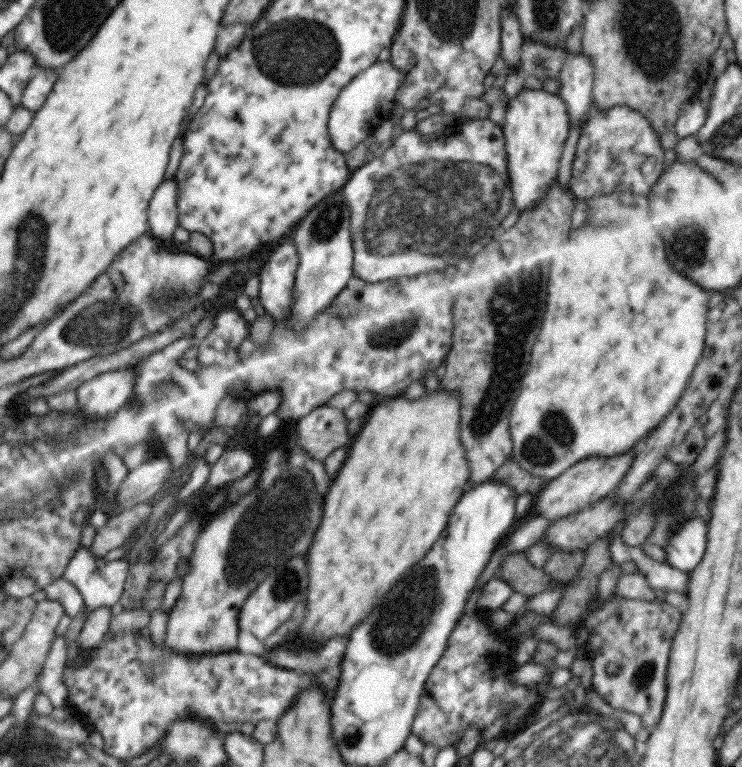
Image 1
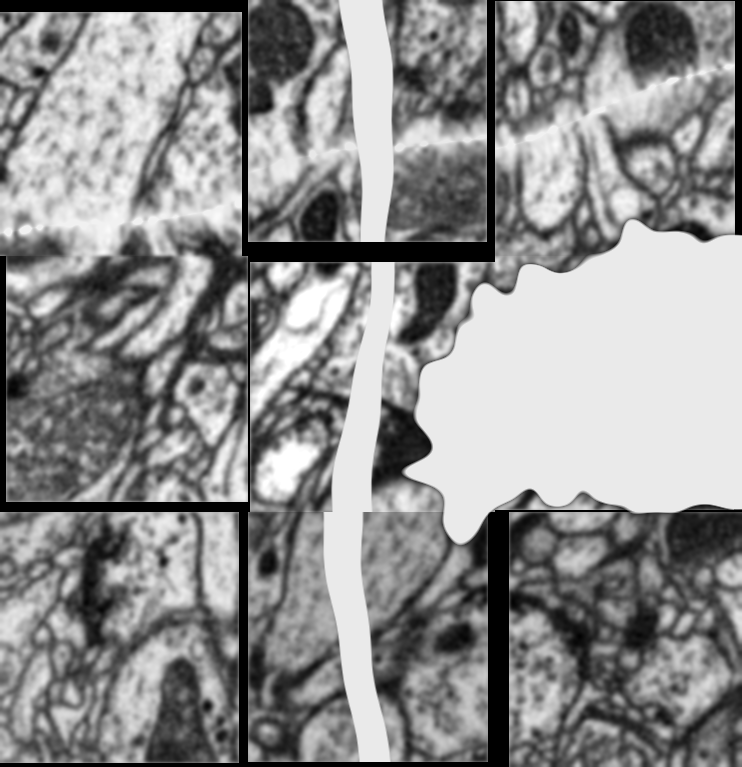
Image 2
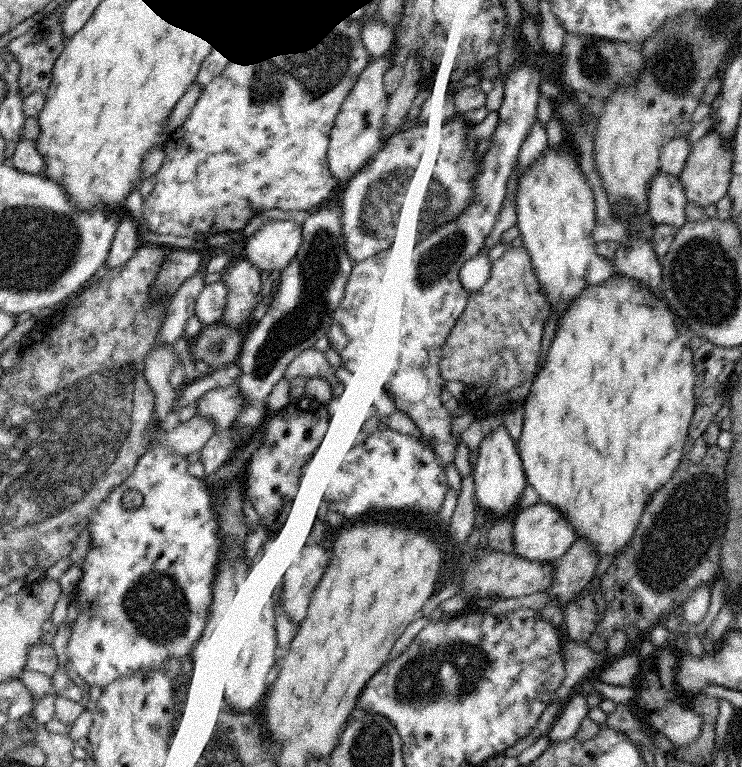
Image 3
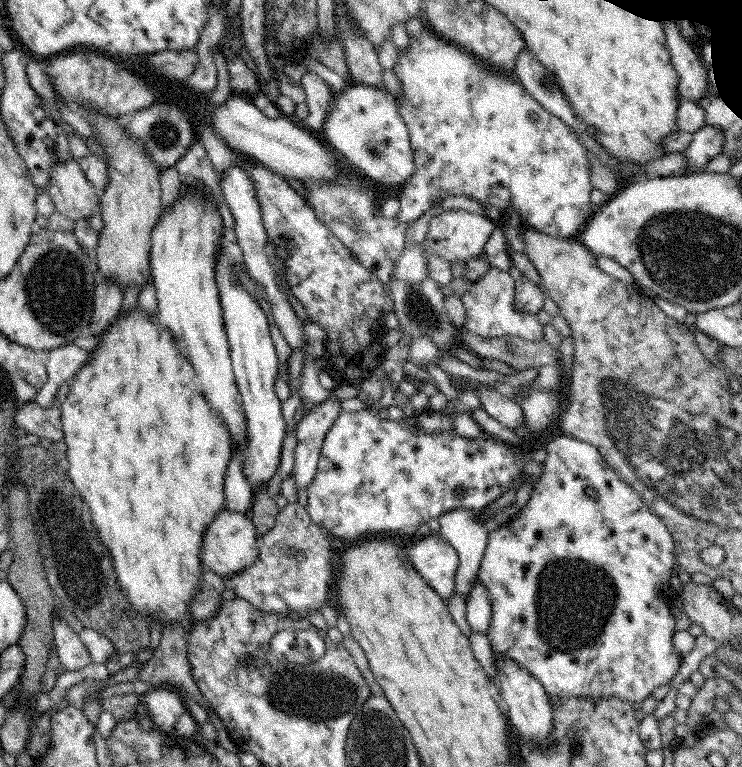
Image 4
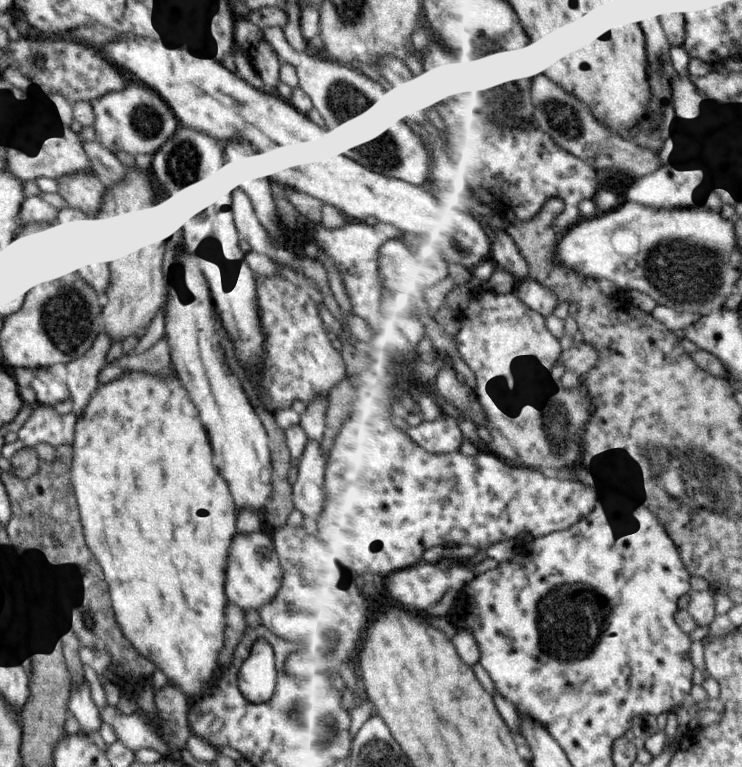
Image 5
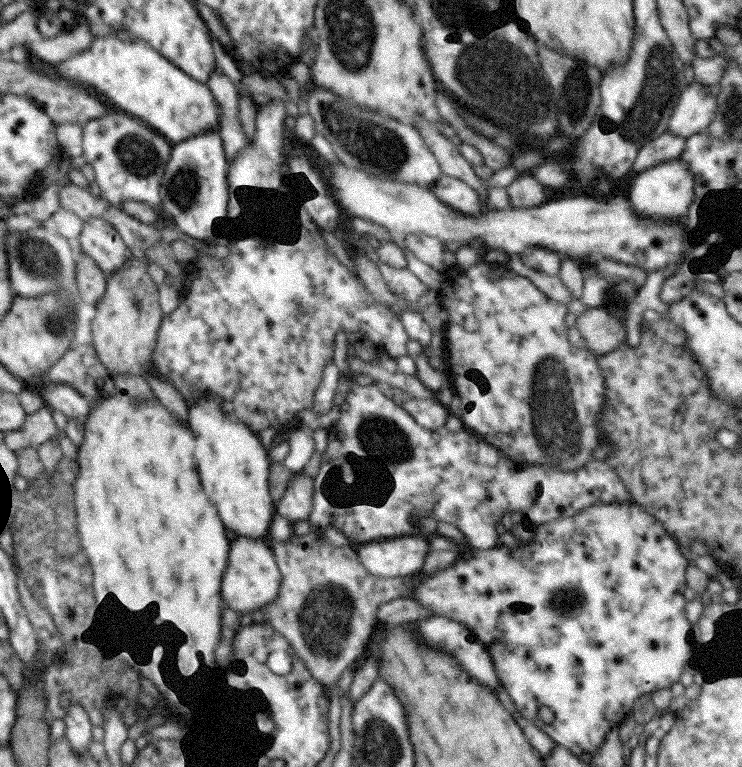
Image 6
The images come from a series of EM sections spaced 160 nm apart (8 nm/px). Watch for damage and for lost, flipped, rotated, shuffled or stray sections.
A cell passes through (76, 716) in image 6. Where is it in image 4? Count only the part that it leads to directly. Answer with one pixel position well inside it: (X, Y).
(73, 657)

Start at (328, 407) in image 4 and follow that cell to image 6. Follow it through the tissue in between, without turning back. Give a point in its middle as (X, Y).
(296, 507)

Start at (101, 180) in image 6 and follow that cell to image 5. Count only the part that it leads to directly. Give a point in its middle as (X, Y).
(136, 120)

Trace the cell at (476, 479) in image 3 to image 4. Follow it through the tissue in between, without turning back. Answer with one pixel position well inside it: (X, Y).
(255, 362)

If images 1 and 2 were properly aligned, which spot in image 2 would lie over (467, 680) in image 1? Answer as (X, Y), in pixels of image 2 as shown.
(478, 674)

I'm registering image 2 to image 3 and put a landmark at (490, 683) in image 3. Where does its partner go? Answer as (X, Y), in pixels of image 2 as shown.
(522, 677)

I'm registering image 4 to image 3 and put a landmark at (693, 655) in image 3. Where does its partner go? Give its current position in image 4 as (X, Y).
(63, 649)

